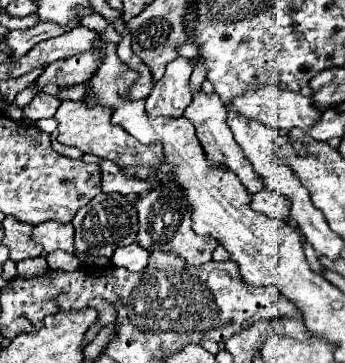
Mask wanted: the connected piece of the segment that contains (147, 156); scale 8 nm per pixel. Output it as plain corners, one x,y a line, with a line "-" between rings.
63,101
57,109
57,113
53,115
59,123
57,131
59,131
59,141
63,145
73,145
77,149
81,149
83,153
91,153
95,157
105,157
111,159
117,165
151,165
151,167
159,167
159,163
163,161
163,149
159,149
159,145
141,145
139,141
135,141
135,137
131,137
129,133
125,133
123,127
113,125
111,119
111,109
91,109
87,105
75,103
75,101

